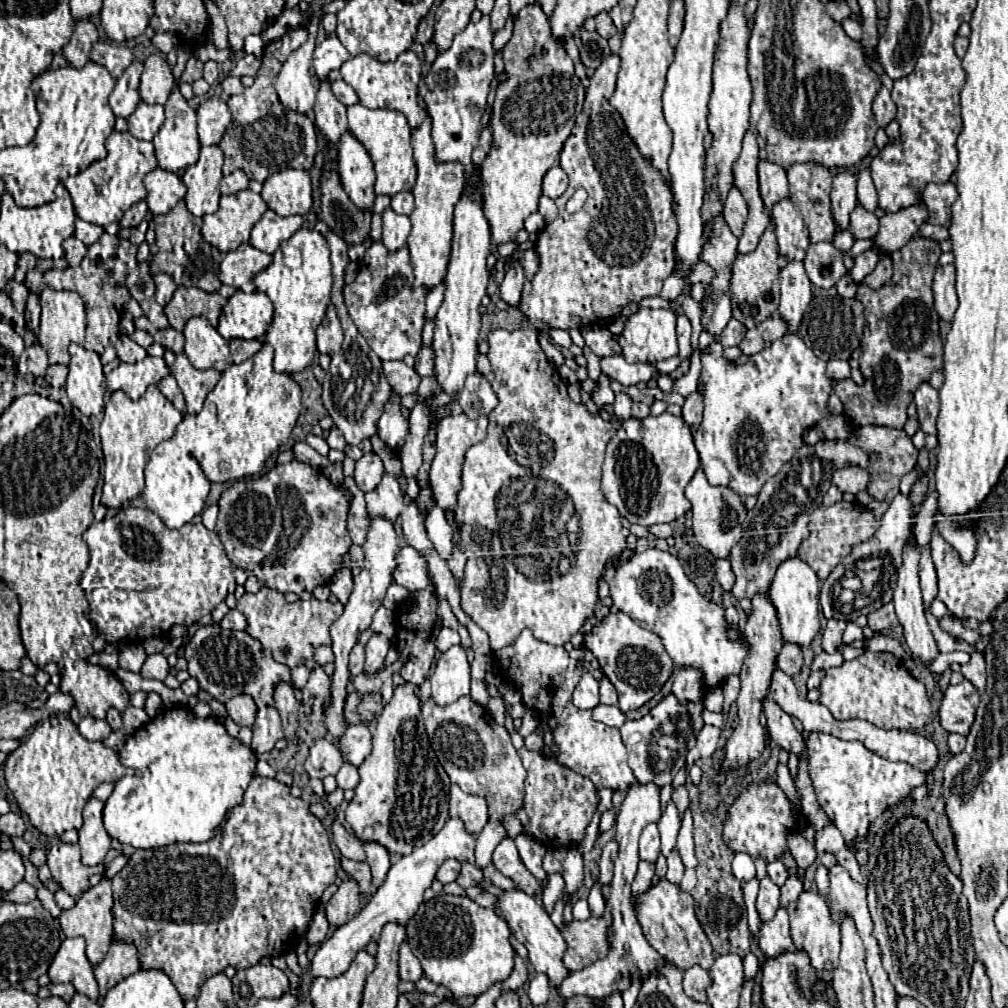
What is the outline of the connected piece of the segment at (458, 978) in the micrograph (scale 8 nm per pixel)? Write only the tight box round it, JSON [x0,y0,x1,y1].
[407,894,515,1000]

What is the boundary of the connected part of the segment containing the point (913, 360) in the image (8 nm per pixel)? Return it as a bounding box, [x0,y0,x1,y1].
[833,236,943,428]

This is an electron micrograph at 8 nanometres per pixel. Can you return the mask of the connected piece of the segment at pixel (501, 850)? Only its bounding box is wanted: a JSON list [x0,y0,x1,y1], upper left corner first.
[493,838,541,896]

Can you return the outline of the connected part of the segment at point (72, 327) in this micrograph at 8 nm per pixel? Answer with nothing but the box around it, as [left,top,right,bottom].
[37,288,85,364]

